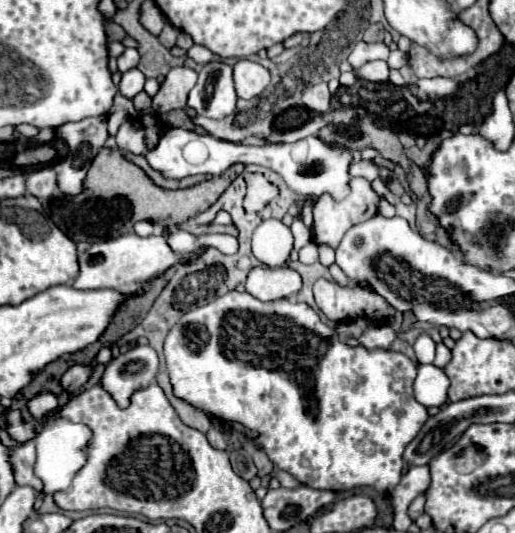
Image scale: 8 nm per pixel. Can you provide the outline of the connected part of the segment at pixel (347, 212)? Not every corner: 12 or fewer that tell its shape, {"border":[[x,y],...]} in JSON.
{"border":[[351,178],[343,200],[313,204],[313,240],[337,248],[351,226],[379,212],[381,194]]}

